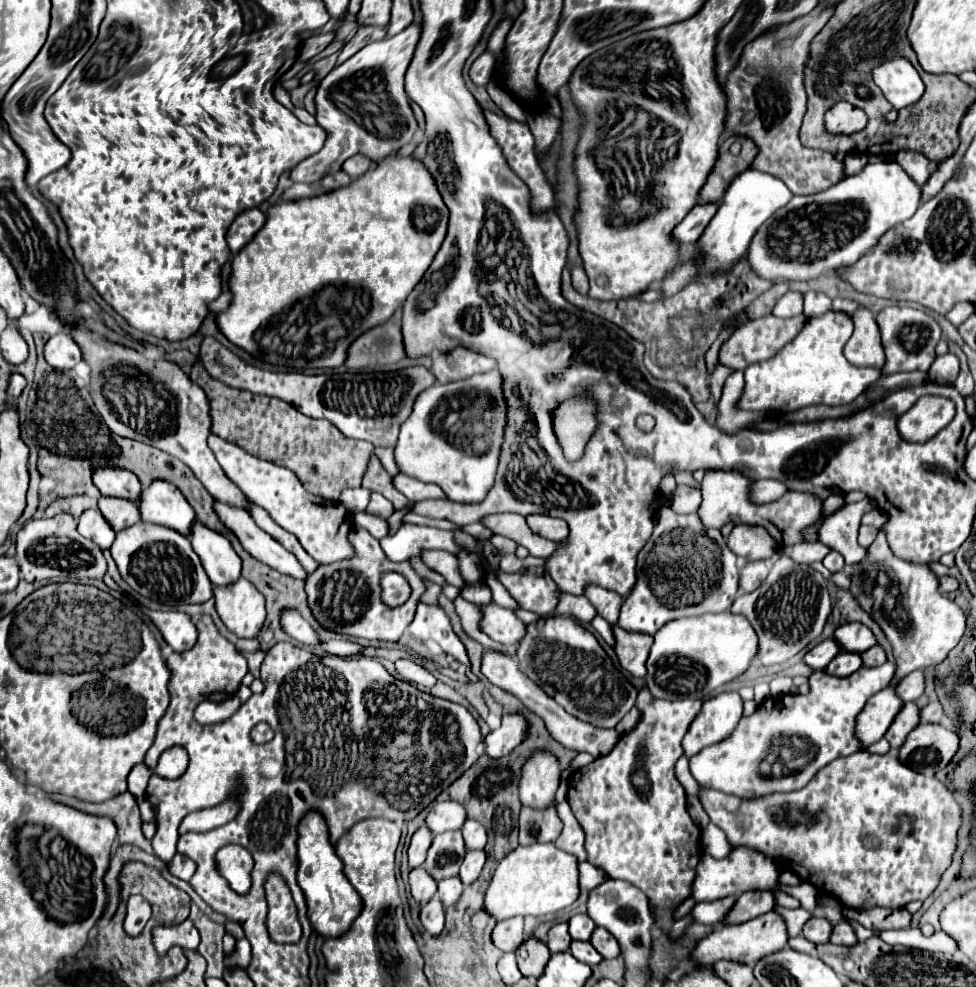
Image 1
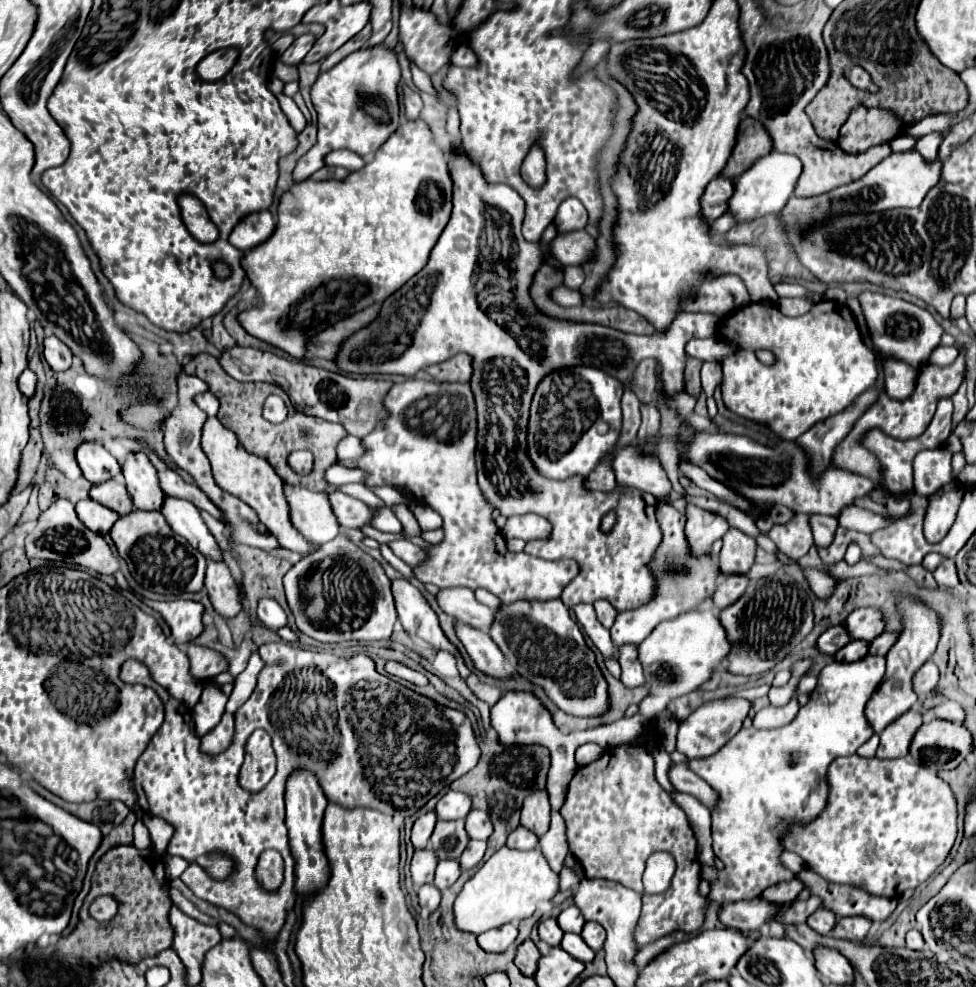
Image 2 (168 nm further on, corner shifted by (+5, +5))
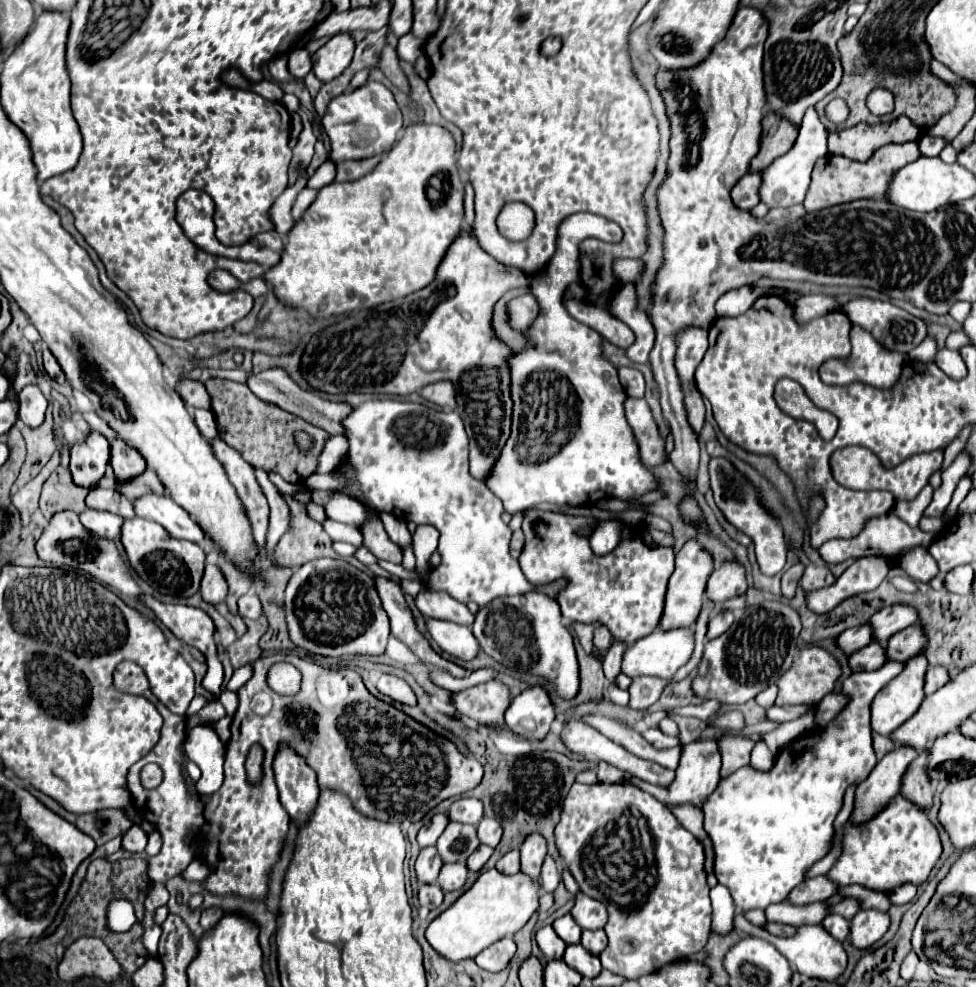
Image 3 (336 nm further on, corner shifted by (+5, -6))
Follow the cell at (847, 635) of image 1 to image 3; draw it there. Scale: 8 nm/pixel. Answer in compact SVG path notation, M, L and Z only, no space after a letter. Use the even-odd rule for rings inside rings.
M890 605L890 607L884 607L878 613L874 613L868 623L872 625L874 641L882 643L882 641L888 641L888 637L892 637L894 633L914 625L916 619L918 619L918 615L912 607Z

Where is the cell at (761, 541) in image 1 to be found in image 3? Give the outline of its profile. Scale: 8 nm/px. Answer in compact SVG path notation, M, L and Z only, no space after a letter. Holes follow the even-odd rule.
M734 559L734 561L724 561L718 569L712 571L706 587L706 597L718 603L718 601L726 601L730 597L746 593L746 589L748 589L746 571Z

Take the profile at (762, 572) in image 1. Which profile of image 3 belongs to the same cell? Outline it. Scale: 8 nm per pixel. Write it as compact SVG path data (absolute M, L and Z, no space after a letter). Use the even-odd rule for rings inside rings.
M720 611L714 613L710 623L708 623L708 639L714 639L718 635L722 635L734 621L734 613L732 611Z

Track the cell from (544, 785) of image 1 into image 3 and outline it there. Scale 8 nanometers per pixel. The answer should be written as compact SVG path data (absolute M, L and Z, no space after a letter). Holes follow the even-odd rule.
M530 833L524 839L522 847L520 847L520 855L522 855L520 857L520 863L522 863L522 869L520 871L524 871L526 875L538 879L540 877L542 861L546 857L546 851L548 851L548 847L546 847L544 837L540 833Z

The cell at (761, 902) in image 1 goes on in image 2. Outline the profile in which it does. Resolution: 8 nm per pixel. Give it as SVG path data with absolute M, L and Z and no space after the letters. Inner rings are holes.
M792 878L788 882L780 882L776 886L770 886L762 898L768 898L770 902L792 902L798 898L798 894L804 890L804 882L798 878Z

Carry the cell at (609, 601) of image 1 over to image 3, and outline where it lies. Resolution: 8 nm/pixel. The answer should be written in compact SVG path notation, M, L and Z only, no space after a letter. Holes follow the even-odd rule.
M598 625L598 629L594 631L594 645L600 649L608 649L612 643L612 633L608 631L606 625Z

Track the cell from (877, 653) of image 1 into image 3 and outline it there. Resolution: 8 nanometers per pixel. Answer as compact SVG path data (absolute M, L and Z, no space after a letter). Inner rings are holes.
M910 625L904 631L892 635L886 643L888 659L892 661L908 661L910 657L922 653L926 645L926 637L918 625Z

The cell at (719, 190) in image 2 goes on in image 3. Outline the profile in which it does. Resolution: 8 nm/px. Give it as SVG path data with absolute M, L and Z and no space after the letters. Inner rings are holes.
M746 173L730 191L732 203L736 203L738 209L750 211L754 205L758 205L758 187L760 173Z

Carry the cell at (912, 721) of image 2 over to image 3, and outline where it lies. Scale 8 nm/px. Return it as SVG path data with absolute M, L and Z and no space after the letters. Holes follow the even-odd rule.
M908 745L894 747L890 753L886 753L884 759L876 763L868 779L858 785L852 821L862 823L872 819L900 791L900 779L916 757L918 749Z

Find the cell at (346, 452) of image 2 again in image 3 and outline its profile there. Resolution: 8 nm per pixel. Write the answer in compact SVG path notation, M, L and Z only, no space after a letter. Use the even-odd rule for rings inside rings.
M342 435L330 437L324 447L324 453L320 455L320 463L318 463L316 473L334 471L346 457L348 457L348 439Z

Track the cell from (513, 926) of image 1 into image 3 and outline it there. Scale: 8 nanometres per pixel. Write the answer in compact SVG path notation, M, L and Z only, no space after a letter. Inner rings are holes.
M504 937L500 941L492 943L488 949L480 951L474 957L474 961L486 971L502 971L508 965L508 961L514 957L514 953L516 953L514 939L512 937Z

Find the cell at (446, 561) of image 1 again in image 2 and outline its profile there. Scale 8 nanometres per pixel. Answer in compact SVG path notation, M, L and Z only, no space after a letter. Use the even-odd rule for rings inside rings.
M394 540L394 542L388 542L388 546L392 548L392 552L402 558L408 566L416 566L416 562L422 562L424 560L424 552L422 548L418 548L416 544L412 544L410 540Z

